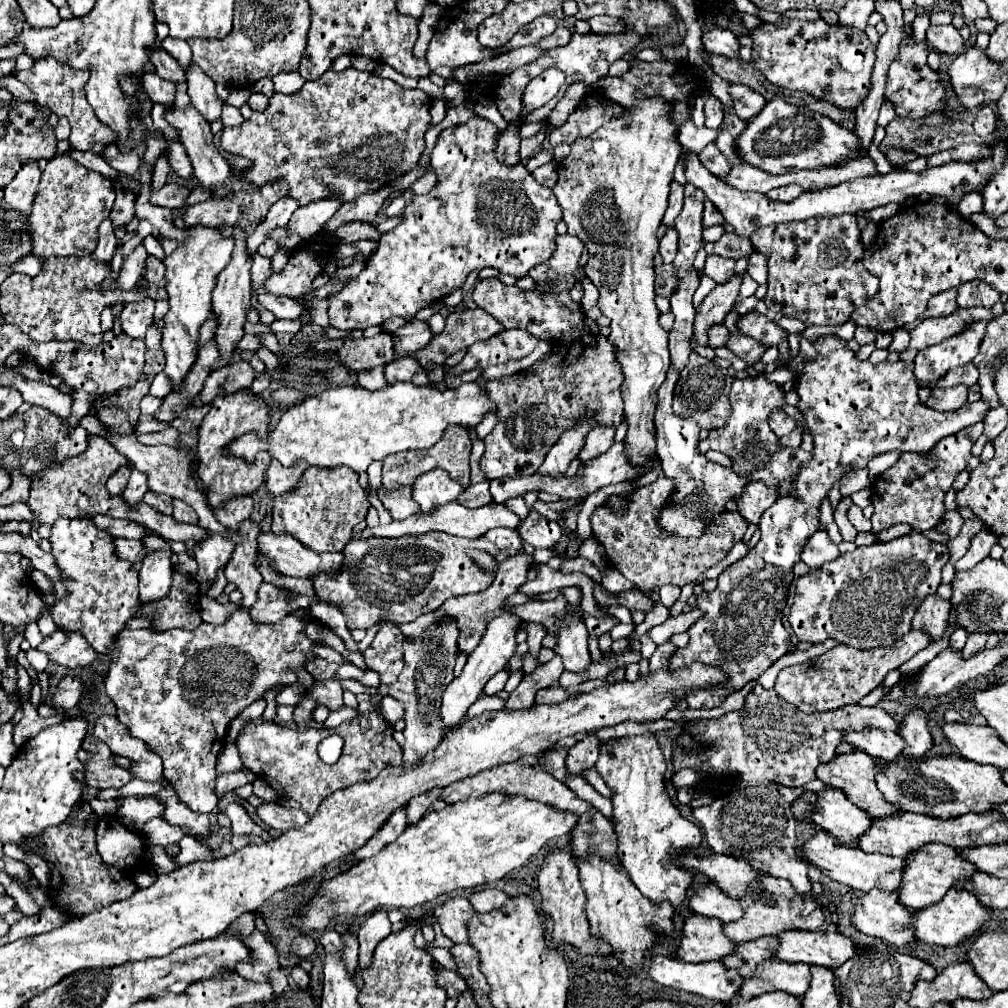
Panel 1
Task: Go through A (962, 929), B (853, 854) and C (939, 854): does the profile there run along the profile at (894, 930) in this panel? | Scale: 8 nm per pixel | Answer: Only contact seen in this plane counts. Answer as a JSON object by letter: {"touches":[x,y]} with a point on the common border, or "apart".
{"A":{"touches":[913,927]},"B":{"touches":[877,890]},"C":{"touches":[903,903]}}

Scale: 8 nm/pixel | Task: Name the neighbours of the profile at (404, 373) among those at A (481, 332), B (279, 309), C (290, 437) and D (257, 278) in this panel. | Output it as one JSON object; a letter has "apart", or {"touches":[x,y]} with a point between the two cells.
{"A":{"touches":[418,362]},"B":"apart","C":{"touches":[409,382]},"D":"apart"}

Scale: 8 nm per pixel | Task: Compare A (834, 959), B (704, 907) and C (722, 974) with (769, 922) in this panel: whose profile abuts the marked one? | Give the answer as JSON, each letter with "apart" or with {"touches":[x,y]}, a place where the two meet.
{"A":{"touches":[797,929]},"B":{"touches":[743,913]},"C":"apart"}

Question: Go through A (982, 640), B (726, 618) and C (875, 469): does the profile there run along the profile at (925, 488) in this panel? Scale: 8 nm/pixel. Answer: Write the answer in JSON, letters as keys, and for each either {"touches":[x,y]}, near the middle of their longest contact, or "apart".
{"A":"apart","B":{"touches":[942,438]},"C":{"touches":[889,467]}}

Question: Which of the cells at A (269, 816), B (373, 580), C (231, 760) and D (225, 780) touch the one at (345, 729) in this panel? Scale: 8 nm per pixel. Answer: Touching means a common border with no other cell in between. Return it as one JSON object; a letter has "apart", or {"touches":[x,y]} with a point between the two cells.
{"A":{"touches":[305,812]},"B":"apart","C":{"touches":[239,754]},"D":{"touches":[251,771]}}

